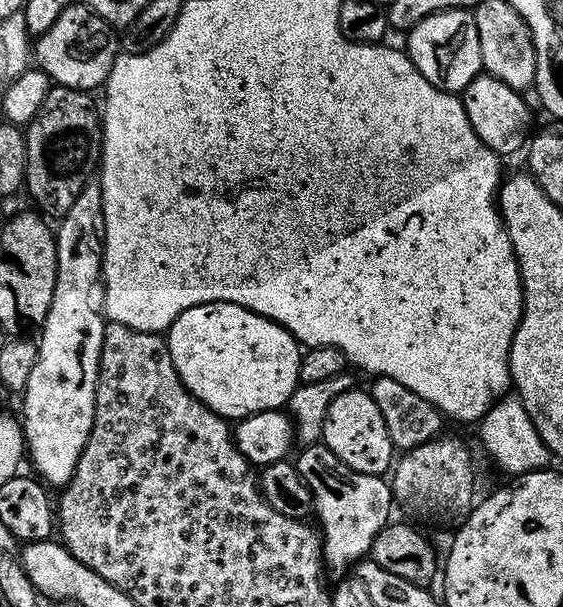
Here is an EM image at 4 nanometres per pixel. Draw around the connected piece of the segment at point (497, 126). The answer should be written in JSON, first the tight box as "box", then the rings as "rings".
{"box":[461,73,531,157],"rings":[[[480,73],[461,92],[461,98],[470,125],[489,150],[500,157],[506,157],[524,148],[531,131],[531,111],[520,92],[492,75]]]}

